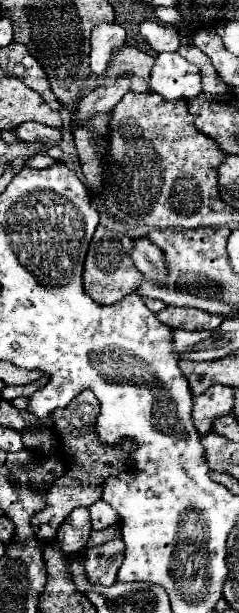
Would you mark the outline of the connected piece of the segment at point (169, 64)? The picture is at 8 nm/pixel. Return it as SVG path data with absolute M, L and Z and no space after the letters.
M161 52L151 70L151 90L167 100L195 98L203 92L201 70L179 52Z

